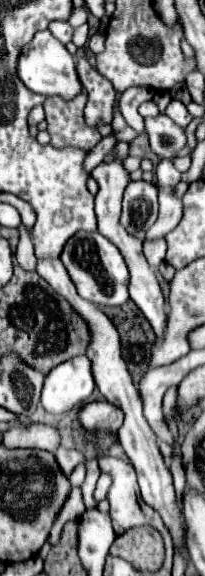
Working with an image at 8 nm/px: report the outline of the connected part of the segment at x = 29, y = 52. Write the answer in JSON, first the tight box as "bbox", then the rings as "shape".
{"bbox":[18,30,84,100],"shape":[[[50,30],[36,32],[34,40],[22,50],[18,60],[18,76],[30,90],[42,96],[60,96],[64,100],[72,100],[84,92],[76,72],[76,58],[64,48],[62,42],[54,40]]]}

